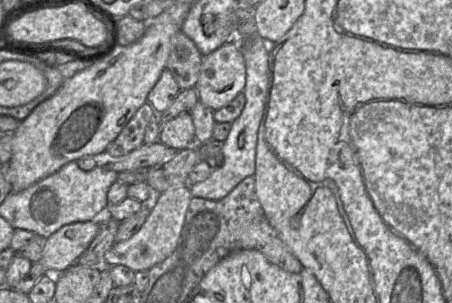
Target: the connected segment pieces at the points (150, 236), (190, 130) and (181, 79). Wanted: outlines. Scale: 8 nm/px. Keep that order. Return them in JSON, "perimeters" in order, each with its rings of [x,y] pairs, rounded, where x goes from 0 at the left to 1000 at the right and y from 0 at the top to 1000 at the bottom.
{"perimeters":[[[[418,607],[374,620],[356,640],[343,644],[341,660],[330,673],[330,713],[312,756],[279,795],[254,799],[232,835],[230,871],[235,878],[265,871],[281,878],[301,898],[330,891],[343,871],[372,851],[396,809],[423,653],[425,640]]],[[[400,373],[361,409],[352,469],[387,498],[434,479],[431,416],[420,373]]],[[[403,99],[378,125],[378,165],[367,208],[398,297],[429,290],[440,257],[449,182]]]]}

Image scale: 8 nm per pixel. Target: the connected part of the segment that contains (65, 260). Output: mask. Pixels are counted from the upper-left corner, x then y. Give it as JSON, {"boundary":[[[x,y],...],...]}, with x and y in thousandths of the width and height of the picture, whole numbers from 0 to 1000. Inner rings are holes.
{"boundary":[[[215,729],[144,743],[102,785],[86,868],[115,908],[131,908],[188,835],[221,756]]]}

